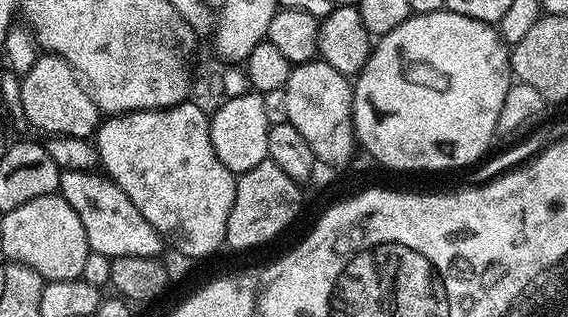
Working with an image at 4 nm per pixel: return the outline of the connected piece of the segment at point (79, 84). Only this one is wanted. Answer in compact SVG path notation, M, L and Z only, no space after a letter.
M39 53L32 68L21 75L20 82L22 87L18 90L18 102L22 105L22 114L42 136L90 138L97 131L100 112L86 91L82 79L60 56Z

